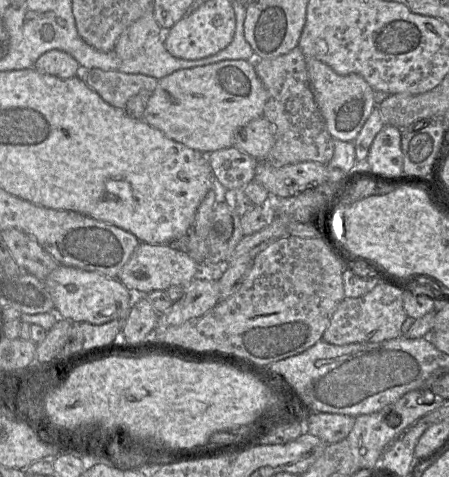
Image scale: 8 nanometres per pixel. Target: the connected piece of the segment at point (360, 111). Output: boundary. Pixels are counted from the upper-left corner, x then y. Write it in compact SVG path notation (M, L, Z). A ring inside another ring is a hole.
M307 59L307 68L316 104L330 135L345 142L353 142L375 108L375 91L362 76L339 75L317 59Z

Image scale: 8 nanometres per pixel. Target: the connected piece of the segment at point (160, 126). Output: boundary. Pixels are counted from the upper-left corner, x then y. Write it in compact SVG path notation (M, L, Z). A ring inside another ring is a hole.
M224 60L181 69L158 80L142 120L168 138L203 154L233 146L233 137L251 120L263 116L267 92L253 61Z

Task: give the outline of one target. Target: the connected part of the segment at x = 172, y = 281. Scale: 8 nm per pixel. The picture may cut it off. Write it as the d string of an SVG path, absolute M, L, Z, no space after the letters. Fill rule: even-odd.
M141 242L122 267L117 279L128 289L148 294L155 290L166 291L171 286L186 286L200 276L200 265L184 249L171 244L148 244Z

